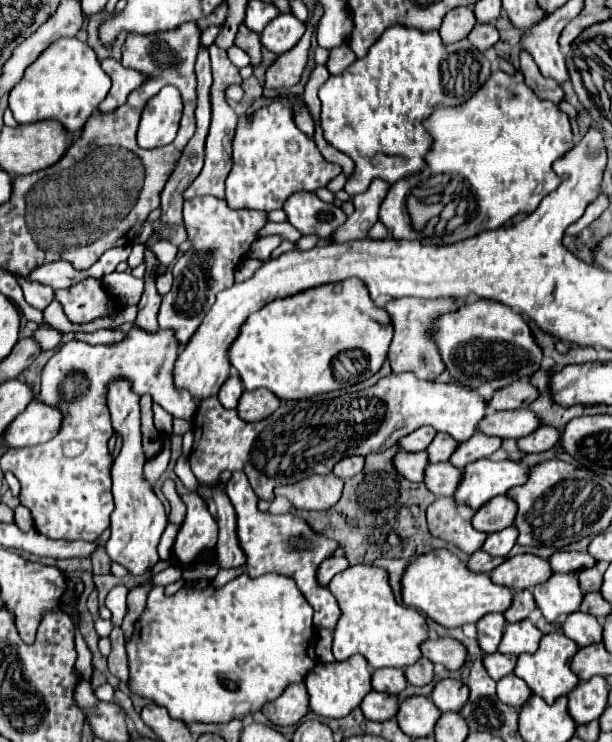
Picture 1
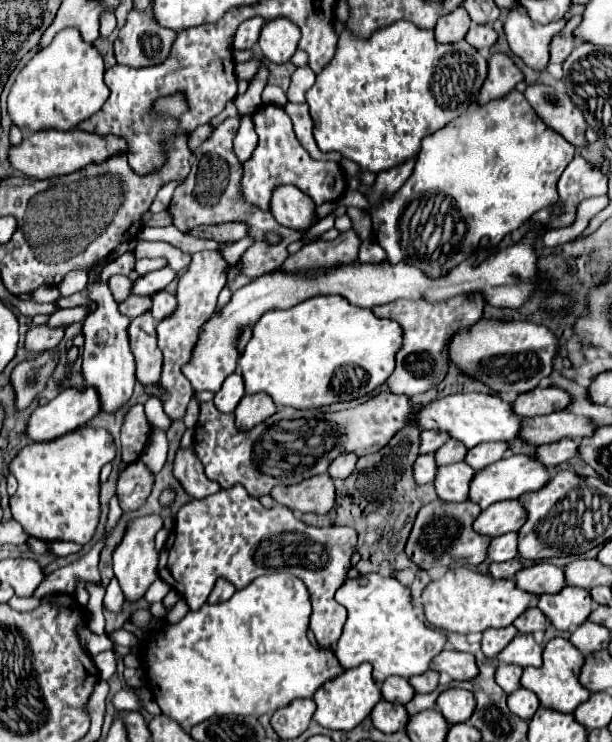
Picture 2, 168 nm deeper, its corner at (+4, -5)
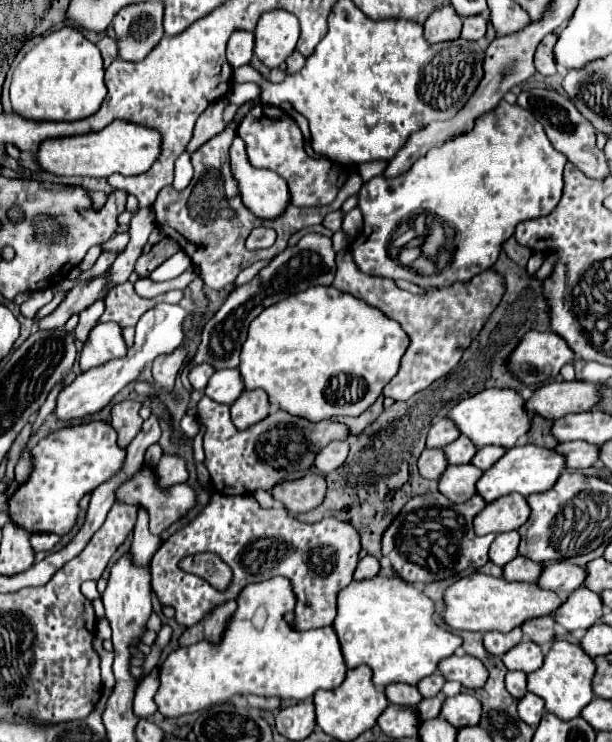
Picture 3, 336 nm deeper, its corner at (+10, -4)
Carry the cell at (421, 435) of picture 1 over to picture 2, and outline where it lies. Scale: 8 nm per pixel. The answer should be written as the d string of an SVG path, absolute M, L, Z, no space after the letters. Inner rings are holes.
M425 430L421 434L421 446L419 446L419 452L421 454L431 454L431 452L437 452L451 436L447 432L439 432L439 430Z

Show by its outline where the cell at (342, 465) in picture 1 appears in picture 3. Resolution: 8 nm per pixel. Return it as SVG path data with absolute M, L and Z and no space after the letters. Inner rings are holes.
M333 441L325 449L319 451L319 455L315 459L315 467L323 475L333 473L335 469L339 469L345 463L347 455L349 455L349 443L347 441Z

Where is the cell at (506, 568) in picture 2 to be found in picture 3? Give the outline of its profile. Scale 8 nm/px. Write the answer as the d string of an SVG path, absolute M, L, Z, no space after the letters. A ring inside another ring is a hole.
M517 555L511 563L507 563L503 567L503 577L507 581L527 581L527 583L537 583L539 575L541 575L541 565L527 559L527 557L521 557Z

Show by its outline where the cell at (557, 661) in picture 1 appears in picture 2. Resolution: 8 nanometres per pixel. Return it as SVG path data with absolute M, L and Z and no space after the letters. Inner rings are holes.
M553 638L551 642L547 642L547 646L543 650L543 666L541 668L525 668L521 686L535 692L541 700L541 706L557 710L557 712L573 714L575 708L579 704L587 702L591 696L591 692L579 684L579 674L581 674L583 664L585 664L585 656L569 640Z

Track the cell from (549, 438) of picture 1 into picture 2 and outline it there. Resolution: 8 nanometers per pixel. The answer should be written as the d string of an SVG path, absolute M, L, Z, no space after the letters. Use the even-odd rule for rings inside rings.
M559 440L539 446L537 456L539 460L543 460L543 464L547 464L547 468L555 468L577 456L577 448L579 448L579 440Z

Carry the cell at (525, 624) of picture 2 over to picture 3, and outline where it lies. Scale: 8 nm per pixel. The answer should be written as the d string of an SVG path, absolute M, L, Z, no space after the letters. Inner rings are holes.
M545 615L541 619L527 619L521 625L527 639L531 639L537 645L543 645L547 641L553 641L553 617Z

